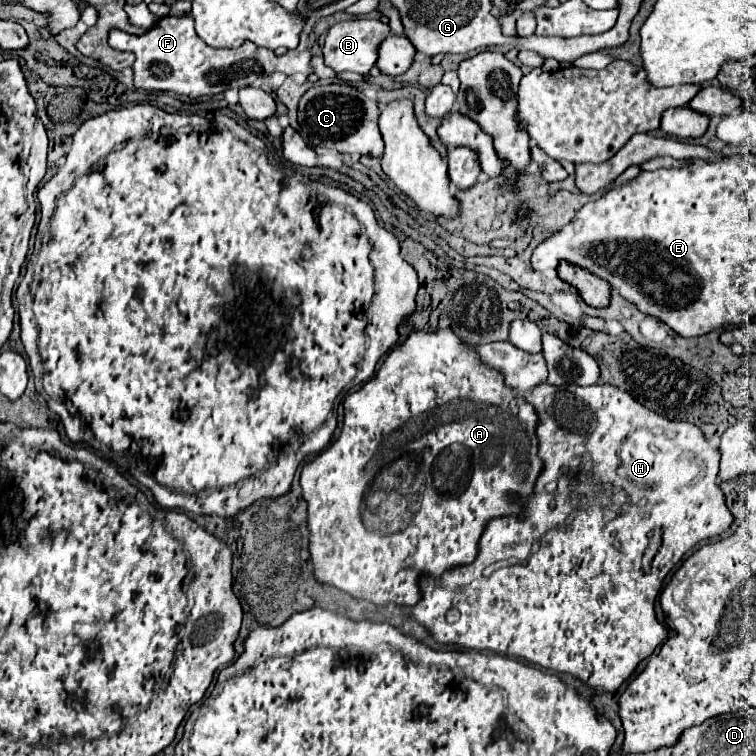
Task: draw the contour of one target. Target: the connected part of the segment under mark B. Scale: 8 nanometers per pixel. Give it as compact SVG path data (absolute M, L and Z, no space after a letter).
M356 18L348 22L334 24L324 42L324 64L332 70L350 70L358 74L368 74L378 58L378 44L390 34L390 26L380 20L370 18Z

